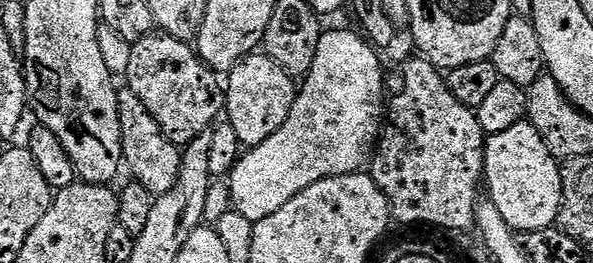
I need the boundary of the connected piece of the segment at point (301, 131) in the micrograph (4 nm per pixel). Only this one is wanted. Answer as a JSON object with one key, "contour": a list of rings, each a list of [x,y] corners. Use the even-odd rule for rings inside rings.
{"contour":[[[323,30],[320,45],[316,45],[316,61],[312,61],[312,69],[301,80],[288,121],[284,121],[268,141],[249,148],[230,170],[230,206],[247,219],[247,224],[253,225],[264,221],[264,217],[272,217],[276,209],[288,205],[296,193],[308,189],[308,185],[316,185],[316,181],[337,175],[353,175],[367,166],[384,122],[382,94],[388,91],[384,75],[382,79],[382,63],[378,55],[379,52],[357,30]]]}

